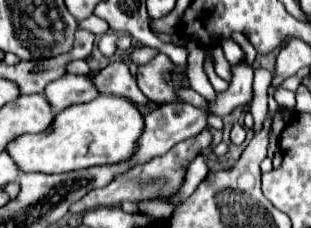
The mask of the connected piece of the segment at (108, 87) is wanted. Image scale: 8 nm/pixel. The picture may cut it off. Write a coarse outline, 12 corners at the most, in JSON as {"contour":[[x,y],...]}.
{"contour":[[111,62],[93,78],[99,94],[123,96],[137,106],[151,100],[137,88],[129,64]]}

